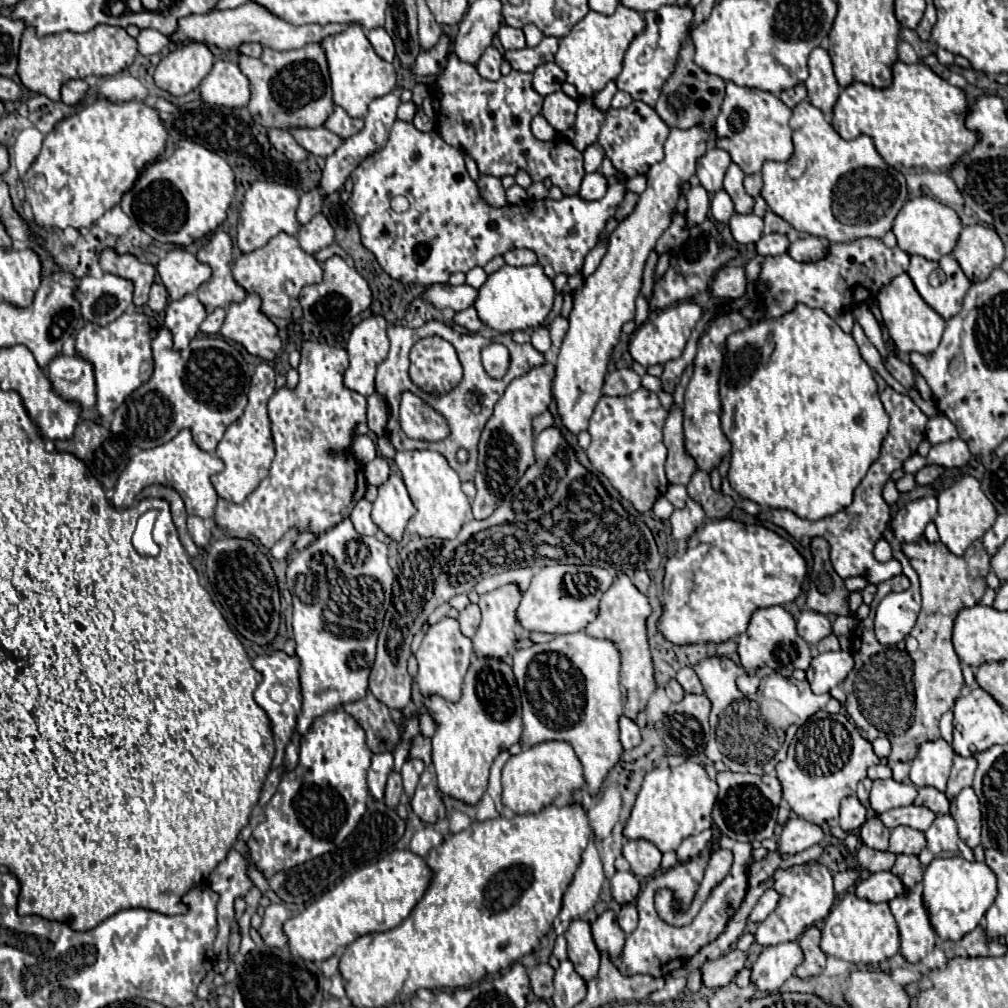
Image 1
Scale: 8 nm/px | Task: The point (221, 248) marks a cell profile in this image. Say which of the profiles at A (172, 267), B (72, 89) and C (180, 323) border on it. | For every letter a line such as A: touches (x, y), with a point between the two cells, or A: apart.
A: touches (207, 266)
B: apart
C: touches (201, 303)

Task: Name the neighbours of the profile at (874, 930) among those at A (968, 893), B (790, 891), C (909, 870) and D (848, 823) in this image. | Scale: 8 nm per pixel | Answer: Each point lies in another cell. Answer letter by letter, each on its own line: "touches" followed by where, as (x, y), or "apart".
A: apart
B: touches (830, 908)
C: apart
D: apart

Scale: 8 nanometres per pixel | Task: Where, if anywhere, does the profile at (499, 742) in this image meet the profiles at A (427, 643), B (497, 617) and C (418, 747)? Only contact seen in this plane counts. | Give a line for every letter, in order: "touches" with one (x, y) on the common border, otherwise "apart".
A: touches (460, 690)
B: touches (487, 657)
C: touches (430, 753)

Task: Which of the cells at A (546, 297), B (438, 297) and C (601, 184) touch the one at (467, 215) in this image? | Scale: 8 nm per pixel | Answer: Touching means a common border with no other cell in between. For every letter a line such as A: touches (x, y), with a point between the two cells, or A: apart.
A: touches (544, 272)
B: touches (436, 284)
C: touches (595, 199)

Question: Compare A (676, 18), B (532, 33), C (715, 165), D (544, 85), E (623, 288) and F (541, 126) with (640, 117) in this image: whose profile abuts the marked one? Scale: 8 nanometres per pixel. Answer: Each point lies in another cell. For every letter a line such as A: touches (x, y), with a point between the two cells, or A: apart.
A: touches (644, 102)
B: apart
C: apart
D: apart
E: touches (663, 153)
F: apart

